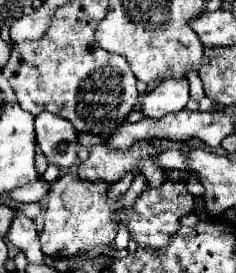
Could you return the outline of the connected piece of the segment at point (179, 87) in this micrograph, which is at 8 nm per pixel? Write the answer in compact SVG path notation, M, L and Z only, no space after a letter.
M161 82L141 100L141 112L147 118L163 118L179 112L189 102L189 82Z

